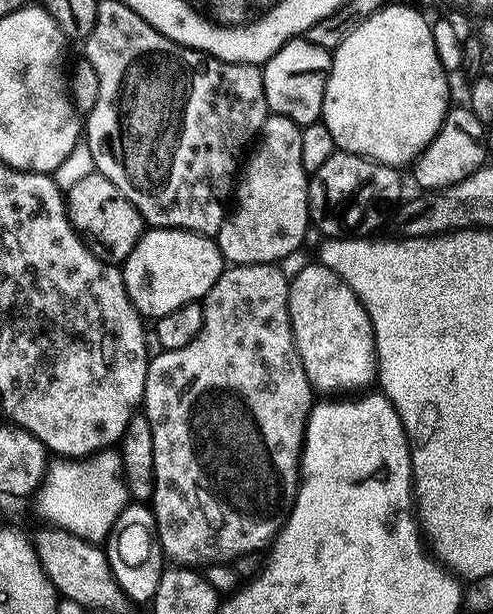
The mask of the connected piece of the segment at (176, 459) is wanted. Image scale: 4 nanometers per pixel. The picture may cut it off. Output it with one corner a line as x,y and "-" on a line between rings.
244,263
227,266
222,276
216,281
216,285
212,285
205,299
201,300
204,325
200,333
196,333
195,339
188,345
184,345
184,349
159,350
158,356
155,359
153,356
147,362
144,414
152,425
152,449
154,450
152,510
158,526
158,540
162,546
162,554
175,564
224,563
235,560
240,555
253,556
253,551
260,550
261,552
282,528
298,492
302,443
306,440
306,423
310,419
310,409
316,402
316,392
310,386
308,373
304,371
302,358
294,344
294,330
288,309
290,279
281,271
282,269
281,266
272,263

